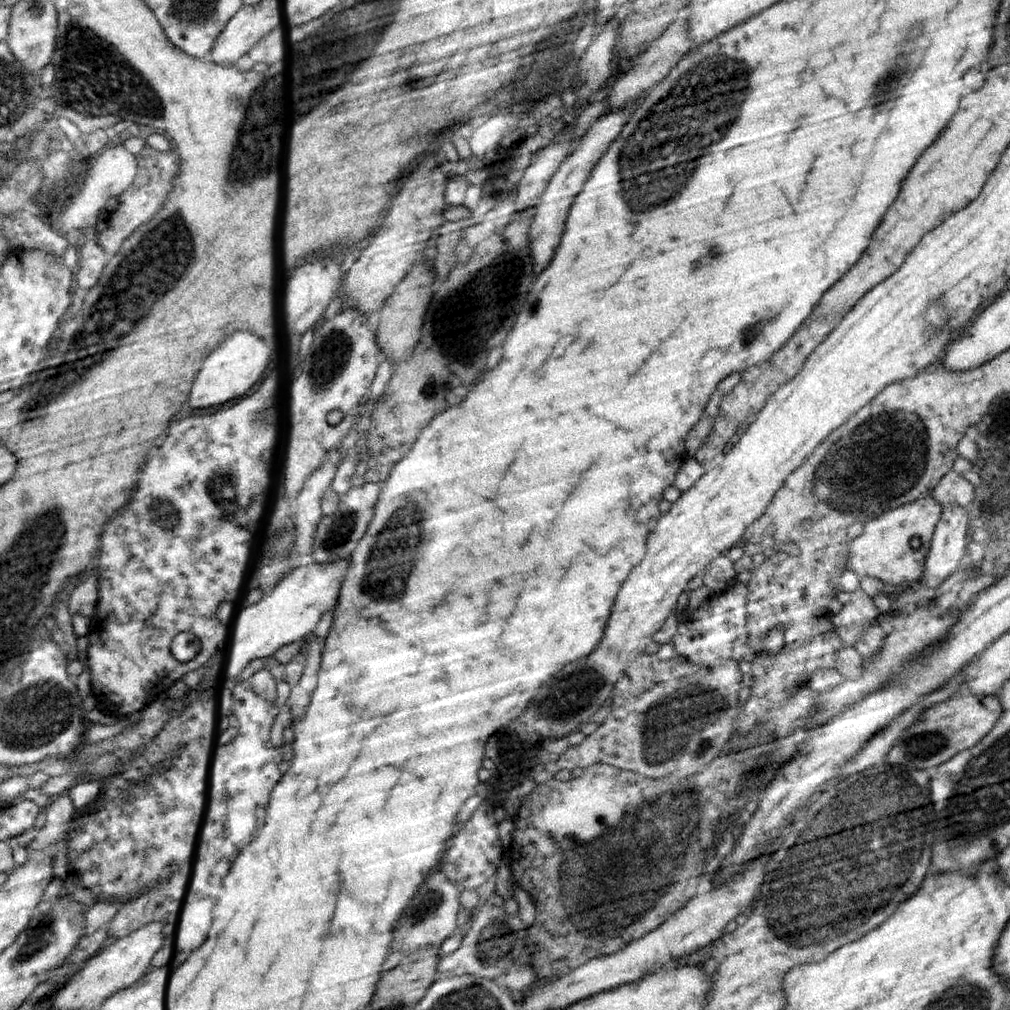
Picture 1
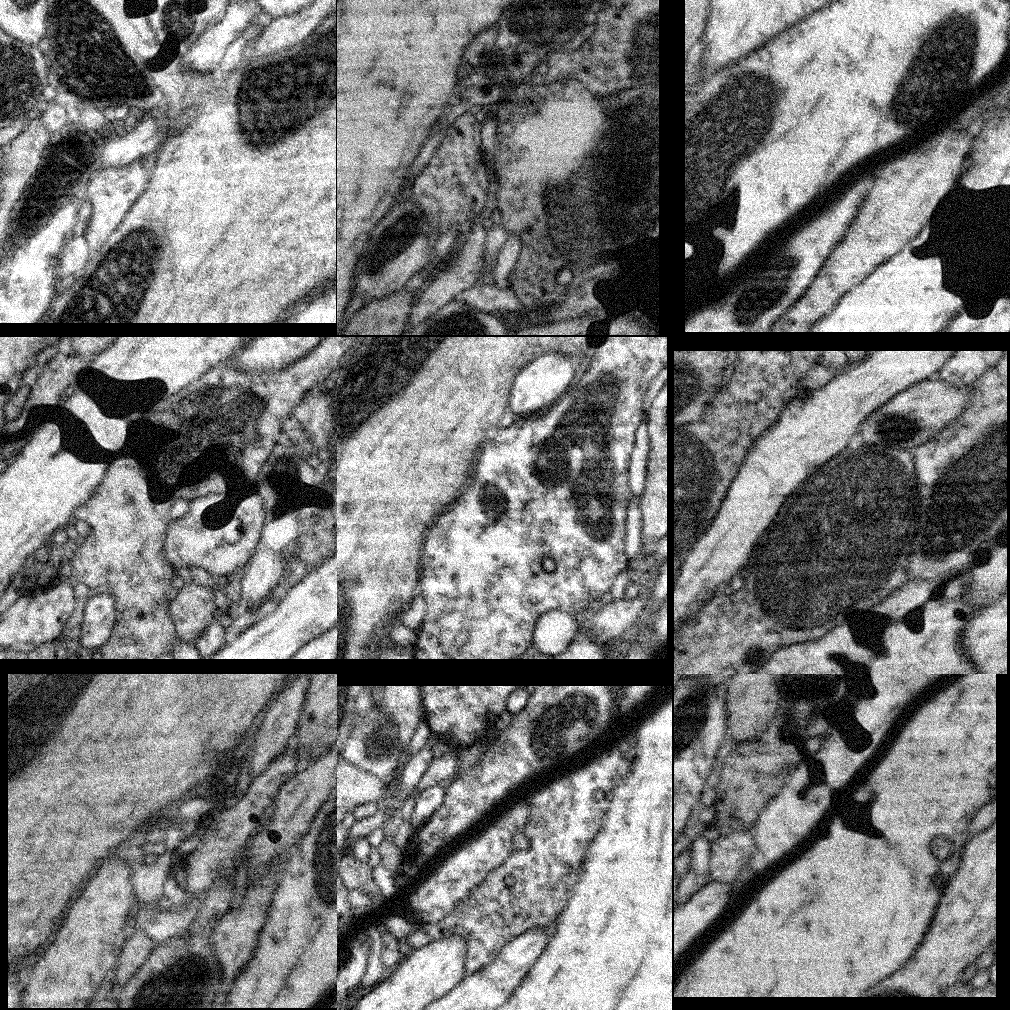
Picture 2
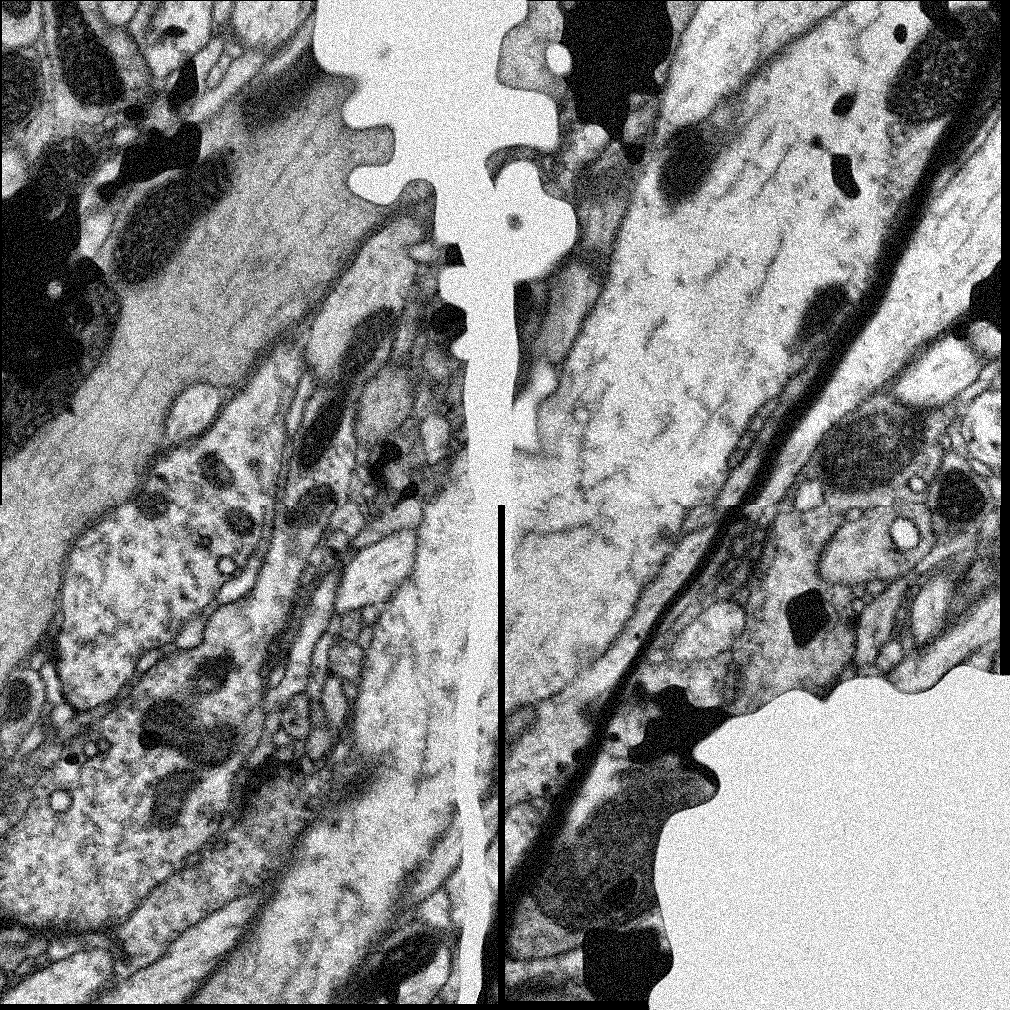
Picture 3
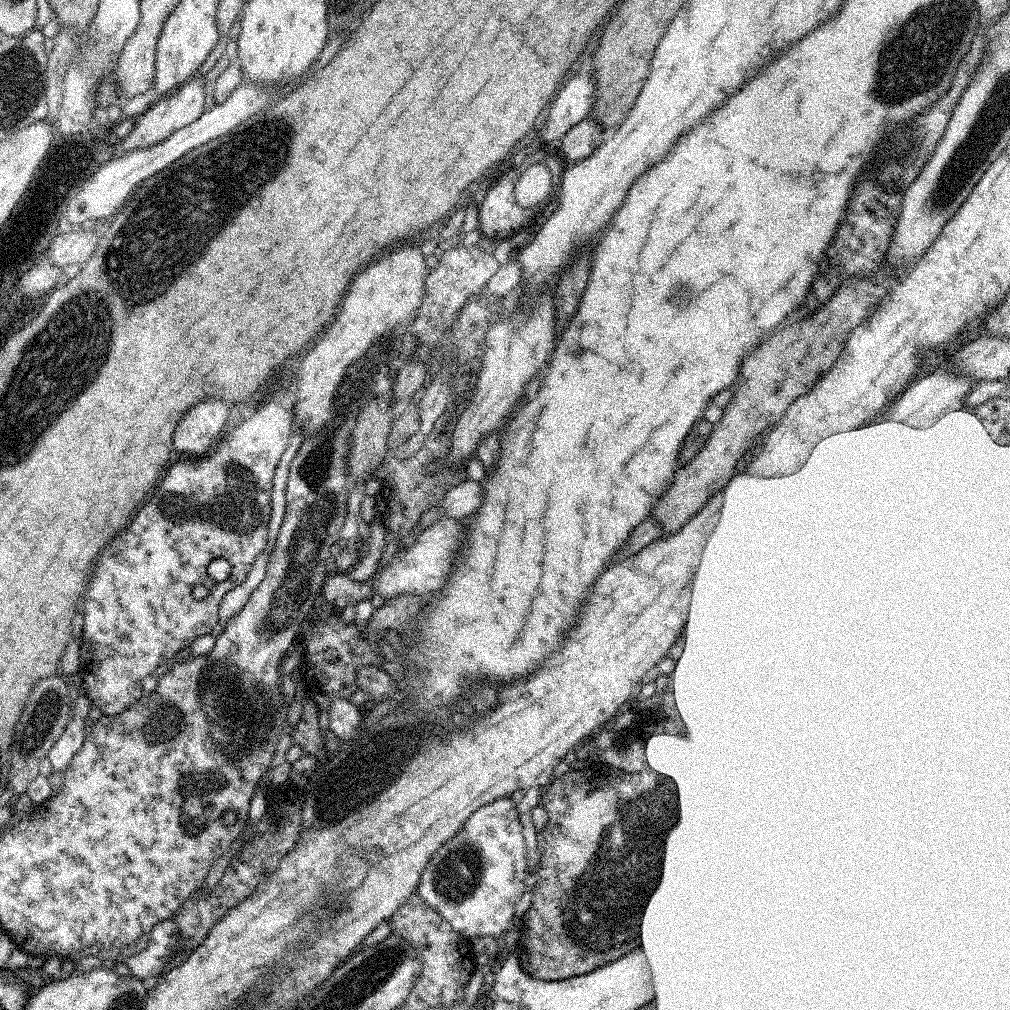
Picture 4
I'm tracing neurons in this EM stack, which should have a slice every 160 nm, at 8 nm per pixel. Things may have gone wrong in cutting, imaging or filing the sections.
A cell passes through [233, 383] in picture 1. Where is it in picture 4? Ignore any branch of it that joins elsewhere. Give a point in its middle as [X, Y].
[201, 425]

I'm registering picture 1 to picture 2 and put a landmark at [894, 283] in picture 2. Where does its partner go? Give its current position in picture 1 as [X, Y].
[898, 306]

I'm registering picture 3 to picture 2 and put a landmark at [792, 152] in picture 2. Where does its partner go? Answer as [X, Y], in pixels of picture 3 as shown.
[787, 148]

